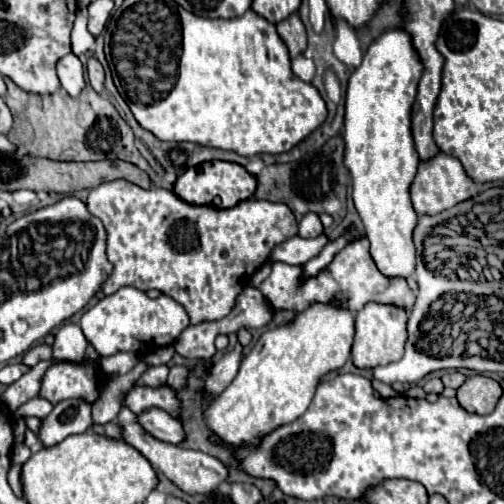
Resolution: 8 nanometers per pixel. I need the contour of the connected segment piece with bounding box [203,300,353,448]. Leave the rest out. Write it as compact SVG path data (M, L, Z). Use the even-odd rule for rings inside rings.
M333 300L327 304L315 302L303 312L297 312L291 322L263 332L253 350L243 358L235 380L217 396L217 400L213 400L205 408L203 416L209 430L215 432L223 442L247 448L255 446L261 440L261 436L269 434L277 426L293 422L307 410L319 380L329 372L339 370L349 360L351 344L353 344L353 312L349 308L337 306Z

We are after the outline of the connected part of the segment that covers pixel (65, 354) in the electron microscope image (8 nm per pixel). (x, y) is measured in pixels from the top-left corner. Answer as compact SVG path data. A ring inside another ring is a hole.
M65 324L57 334L53 342L53 358L55 360L71 360L81 362L85 358L87 340L77 324Z

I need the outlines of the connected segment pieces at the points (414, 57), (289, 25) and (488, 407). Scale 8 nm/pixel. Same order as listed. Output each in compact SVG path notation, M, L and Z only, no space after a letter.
M403 28L385 30L377 36L363 56L363 64L351 74L347 96L345 96L345 124L343 124L343 140L345 140L345 166L351 172L353 180L353 202L363 220L365 236L371 242L371 256L387 278L409 278L415 274L415 244L411 240L417 214L411 204L411 184L419 166L419 156L413 146L411 136L411 106L417 94L419 76L423 74L423 62L419 60L419 52L411 44L411 34Z
M291 14L287 20L279 22L277 32L283 38L283 42L287 44L291 58L297 58L299 54L305 52L307 36L305 36L305 26L303 26L299 14Z
M471 376L457 390L457 402L475 414L489 414L501 398L501 386L487 376Z

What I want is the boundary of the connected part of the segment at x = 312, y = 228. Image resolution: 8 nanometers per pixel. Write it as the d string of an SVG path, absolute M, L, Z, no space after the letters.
M313 212L305 214L303 220L299 222L299 236L301 236L301 238L317 238L321 232L323 232L321 220L319 220L319 216L313 214Z

